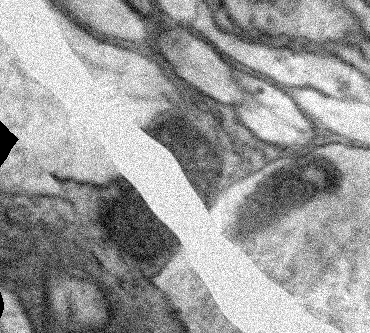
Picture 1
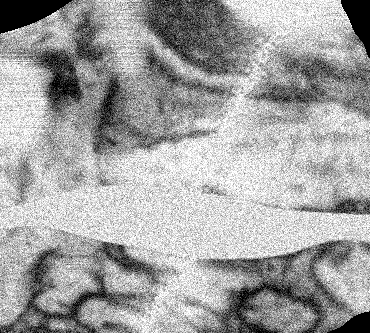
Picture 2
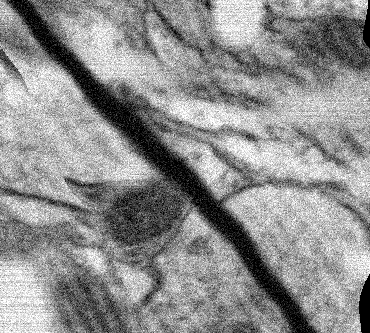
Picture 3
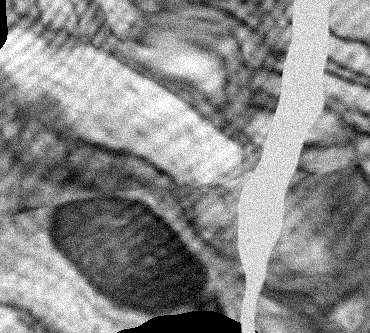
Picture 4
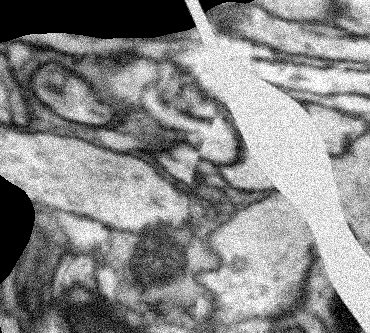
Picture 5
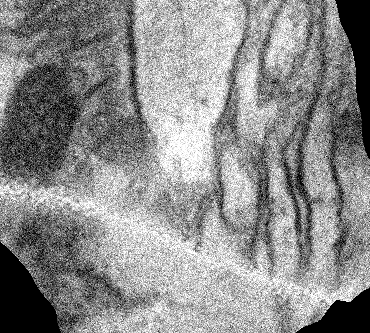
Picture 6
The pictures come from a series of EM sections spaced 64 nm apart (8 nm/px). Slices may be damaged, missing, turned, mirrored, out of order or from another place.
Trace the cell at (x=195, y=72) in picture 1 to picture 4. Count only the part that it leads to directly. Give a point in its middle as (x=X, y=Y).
(x=323, y=128)

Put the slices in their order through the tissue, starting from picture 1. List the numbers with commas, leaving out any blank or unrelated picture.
1, 3, 5, 6, 2, 4

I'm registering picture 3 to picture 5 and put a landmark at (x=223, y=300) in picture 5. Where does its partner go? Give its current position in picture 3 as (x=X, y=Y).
(x=167, y=281)

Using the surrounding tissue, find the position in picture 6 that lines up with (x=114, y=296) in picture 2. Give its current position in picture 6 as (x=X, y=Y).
(x=261, y=196)

